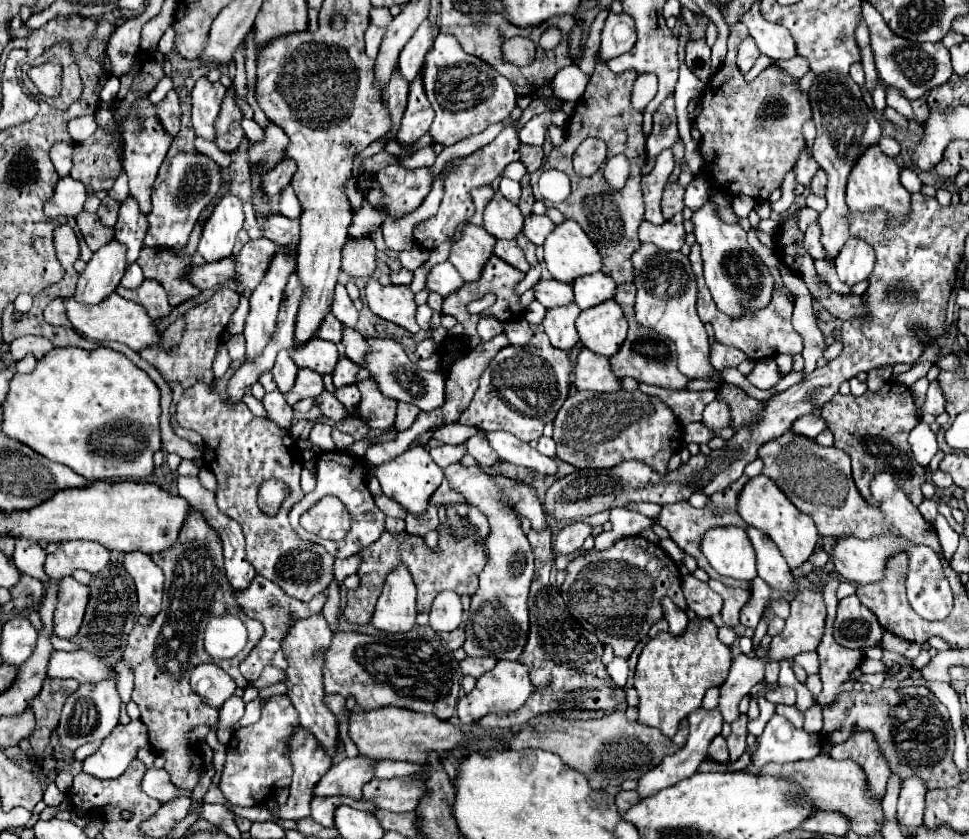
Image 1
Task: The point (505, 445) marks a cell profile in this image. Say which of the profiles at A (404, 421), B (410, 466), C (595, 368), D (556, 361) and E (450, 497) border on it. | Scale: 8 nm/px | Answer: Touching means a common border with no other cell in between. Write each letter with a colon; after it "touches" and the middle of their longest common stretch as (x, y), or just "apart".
A: apart
B: apart
C: apart
D: touches (508, 433)
E: apart

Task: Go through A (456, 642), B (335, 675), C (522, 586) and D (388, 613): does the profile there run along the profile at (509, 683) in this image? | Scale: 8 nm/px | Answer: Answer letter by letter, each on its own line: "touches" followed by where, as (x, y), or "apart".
A: apart
B: touches (456, 706)
C: touches (508, 659)
D: apart

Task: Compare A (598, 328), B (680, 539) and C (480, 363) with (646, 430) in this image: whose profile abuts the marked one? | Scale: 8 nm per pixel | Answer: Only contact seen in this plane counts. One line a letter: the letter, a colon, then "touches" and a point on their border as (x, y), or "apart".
A: apart
B: apart
C: apart

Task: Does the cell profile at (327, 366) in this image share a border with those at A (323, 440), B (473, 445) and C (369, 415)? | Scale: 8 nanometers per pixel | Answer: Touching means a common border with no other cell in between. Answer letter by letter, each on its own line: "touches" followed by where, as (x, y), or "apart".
A: apart
B: apart
C: apart

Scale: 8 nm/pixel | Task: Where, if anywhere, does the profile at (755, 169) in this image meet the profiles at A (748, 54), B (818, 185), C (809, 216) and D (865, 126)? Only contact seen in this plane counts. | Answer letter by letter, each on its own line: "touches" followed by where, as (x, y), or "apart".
A: touches (736, 56)
B: apart
C: apart
D: touches (809, 104)

